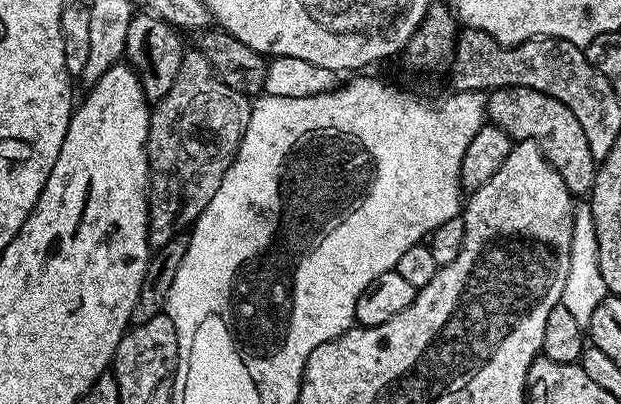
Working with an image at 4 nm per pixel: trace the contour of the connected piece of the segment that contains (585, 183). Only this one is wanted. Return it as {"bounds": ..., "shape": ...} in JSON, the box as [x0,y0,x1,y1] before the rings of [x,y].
{"bounds":[487,88,599,198],"shape":[[[494,88],[487,96],[487,116],[492,123],[497,124],[508,136],[513,137],[514,141],[518,140],[534,140],[541,147],[541,152],[546,160],[551,162],[551,166],[563,178],[563,182],[567,186],[567,190],[575,198],[588,197],[593,191],[593,183],[597,177],[597,165],[599,161],[591,154],[591,146],[587,146],[587,134],[583,134],[583,126],[579,126],[579,118],[575,118],[575,114],[571,114],[571,110],[567,110],[567,106],[563,106],[563,102],[559,102],[555,98],[551,98],[547,94],[539,94],[539,90],[527,90],[526,88]]]}

